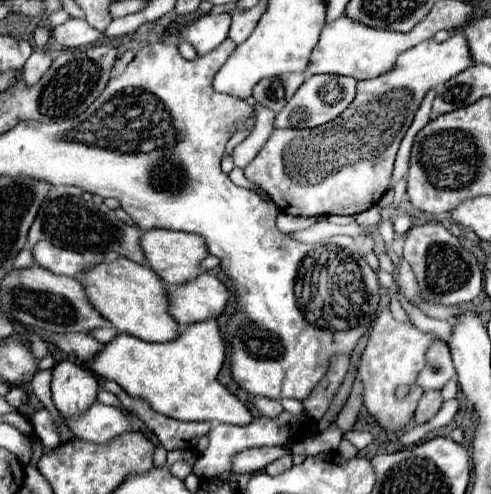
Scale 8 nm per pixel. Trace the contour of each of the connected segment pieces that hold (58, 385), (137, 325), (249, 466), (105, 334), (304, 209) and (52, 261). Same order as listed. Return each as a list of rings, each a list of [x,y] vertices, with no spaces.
[[[59,360],[53,366],[51,390],[53,402],[61,414],[65,416],[83,414],[97,400],[99,380],[83,364]]]
[[[127,258],[99,264],[81,274],[81,284],[91,304],[119,332],[137,336],[147,342],[169,342],[179,336],[179,324],[169,314],[167,284],[145,264],[135,264]]]
[[[263,446],[263,448],[249,448],[249,450],[243,450],[239,452],[235,458],[233,458],[233,472],[239,472],[239,474],[249,474],[249,472],[261,472],[265,470],[265,466],[281,456],[287,456],[291,454],[289,448],[283,448],[283,446]]]
[[[107,325],[95,329],[93,332],[91,332],[91,335],[99,342],[106,344],[110,342],[117,335],[117,331],[111,326]]]
[[[461,32],[453,34],[443,44],[435,40],[425,40],[419,46],[407,50],[397,58],[391,72],[381,74],[371,80],[361,80],[357,84],[357,96],[351,106],[335,120],[315,128],[315,130],[273,130],[267,144],[255,156],[255,160],[245,168],[245,178],[259,188],[263,188],[277,208],[291,216],[329,216],[329,214],[361,214],[375,206],[381,196],[389,190],[391,172],[399,144],[413,122],[417,108],[421,106],[425,94],[439,84],[445,84],[455,74],[473,66],[473,58],[467,40]]]
[[[41,240],[33,248],[33,256],[39,266],[51,270],[53,274],[63,274],[63,276],[79,276],[85,270],[85,260],[79,252],[59,248],[47,240]]]

